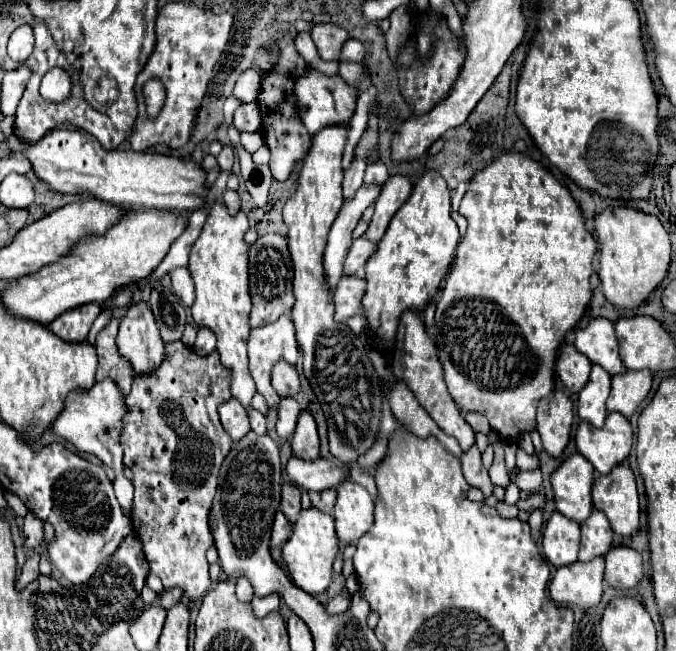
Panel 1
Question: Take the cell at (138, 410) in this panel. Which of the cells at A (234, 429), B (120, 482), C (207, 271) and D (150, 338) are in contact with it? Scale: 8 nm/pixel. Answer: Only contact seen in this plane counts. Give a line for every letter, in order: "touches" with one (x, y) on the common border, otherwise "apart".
A: touches (222, 423)
B: touches (121, 432)
C: touches (226, 368)
D: touches (158, 367)

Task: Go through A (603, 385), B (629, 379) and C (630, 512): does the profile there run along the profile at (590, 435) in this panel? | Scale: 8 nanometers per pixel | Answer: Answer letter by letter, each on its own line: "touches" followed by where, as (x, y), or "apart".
A: touches (595, 426)
B: touches (620, 414)
C: touches (612, 468)

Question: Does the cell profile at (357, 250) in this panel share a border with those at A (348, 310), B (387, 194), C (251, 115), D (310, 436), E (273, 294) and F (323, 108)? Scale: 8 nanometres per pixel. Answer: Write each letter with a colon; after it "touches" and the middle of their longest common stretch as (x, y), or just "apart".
A: touches (353, 274)
B: touches (369, 239)
C: apart
D: apart
E: apart
F: apart

